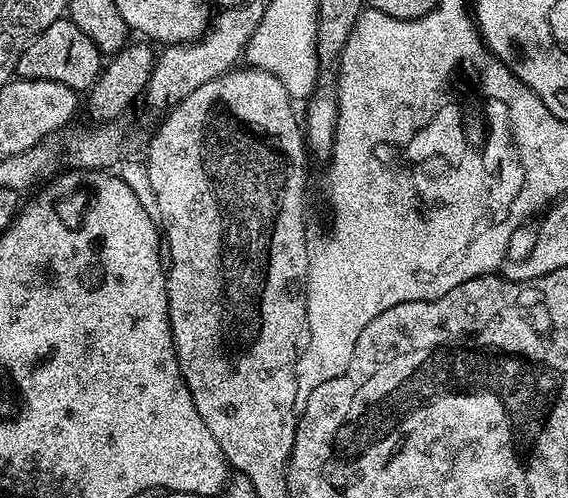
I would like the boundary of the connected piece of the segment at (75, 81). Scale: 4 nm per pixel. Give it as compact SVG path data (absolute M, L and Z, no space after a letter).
M68 17L52 22L23 52L17 65L17 74L31 80L51 80L67 84L67 88L88 92L97 83L103 69L103 55L100 50Z

